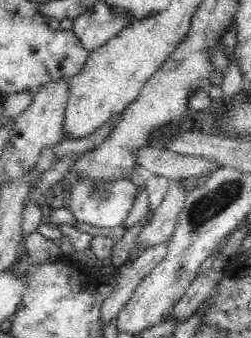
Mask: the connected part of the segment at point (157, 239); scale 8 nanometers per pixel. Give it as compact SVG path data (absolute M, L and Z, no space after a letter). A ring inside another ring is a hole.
M172 180L161 206L156 210L149 224L138 234L136 249L150 249L167 242L173 236L180 212L185 208L186 197L189 195L181 182L182 180Z

